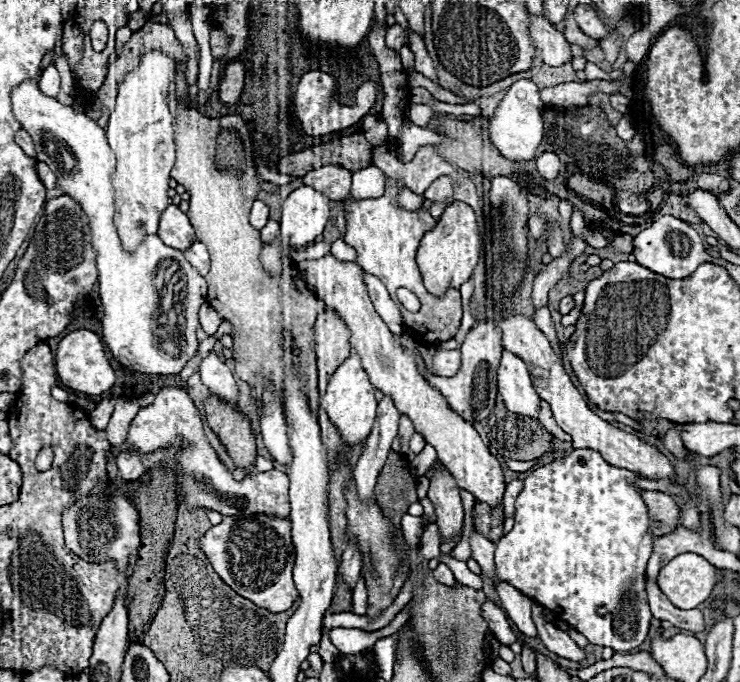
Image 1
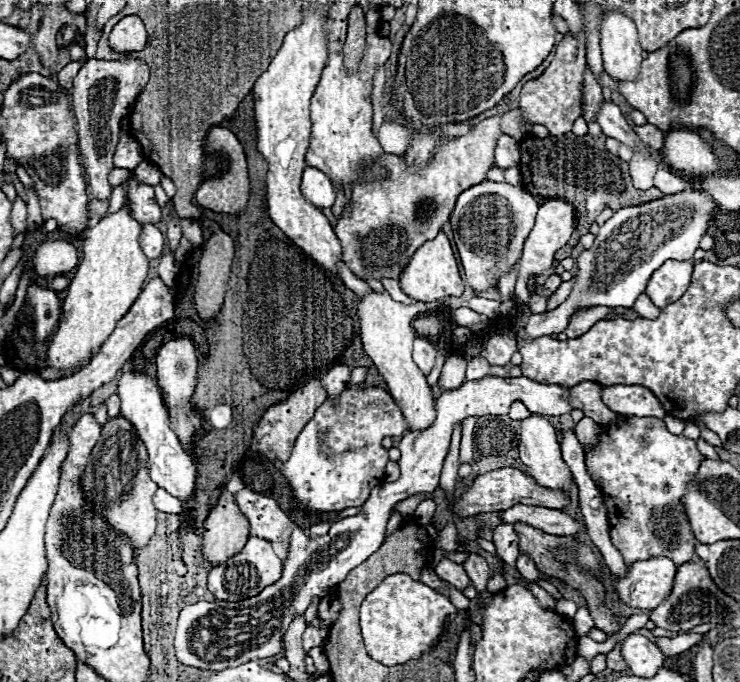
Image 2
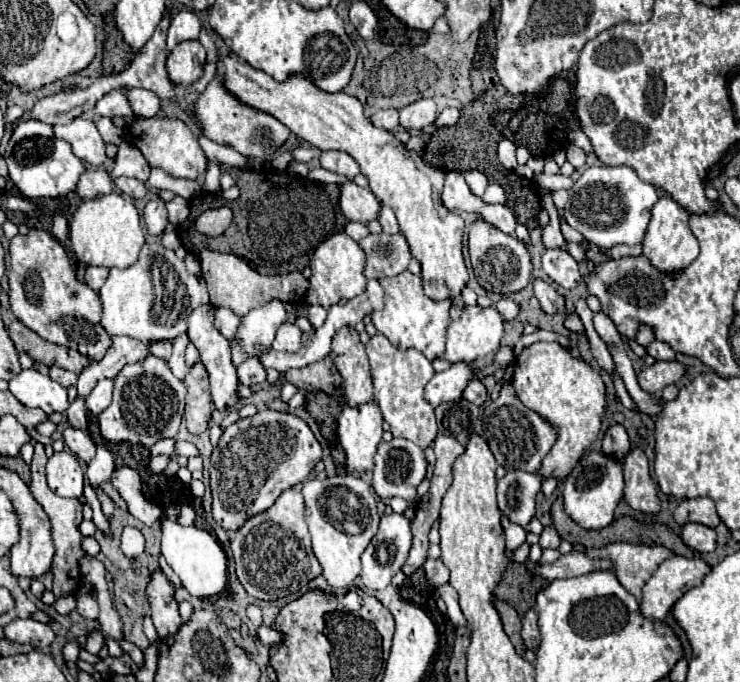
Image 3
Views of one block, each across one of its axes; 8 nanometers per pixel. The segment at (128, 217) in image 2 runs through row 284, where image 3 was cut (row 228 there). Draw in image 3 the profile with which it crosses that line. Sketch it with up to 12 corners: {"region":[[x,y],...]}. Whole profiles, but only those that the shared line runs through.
{"region":[[118,192],[82,200],[70,222],[86,266],[128,268],[146,242]]}

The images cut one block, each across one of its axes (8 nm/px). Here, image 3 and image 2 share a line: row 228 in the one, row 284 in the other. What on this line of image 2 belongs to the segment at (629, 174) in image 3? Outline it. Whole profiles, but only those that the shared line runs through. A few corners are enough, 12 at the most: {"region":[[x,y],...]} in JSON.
{"region":[[688,188],[620,208],[578,258],[572,294],[530,316],[564,332],[584,306],[630,308],[688,260],[718,204]]}

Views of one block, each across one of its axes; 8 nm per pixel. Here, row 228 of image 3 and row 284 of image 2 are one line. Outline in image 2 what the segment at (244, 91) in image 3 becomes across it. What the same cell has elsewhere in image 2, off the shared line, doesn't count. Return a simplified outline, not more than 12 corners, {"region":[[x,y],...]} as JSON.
{"region":[[444,232],[426,240],[400,286],[418,302],[462,296]]}

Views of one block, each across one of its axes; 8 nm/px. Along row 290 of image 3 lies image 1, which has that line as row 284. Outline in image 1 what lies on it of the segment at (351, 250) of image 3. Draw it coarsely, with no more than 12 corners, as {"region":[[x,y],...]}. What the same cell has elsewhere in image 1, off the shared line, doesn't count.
{"region":[[302,260],[370,382],[462,490],[500,506],[500,462],[396,346],[356,262]]}

